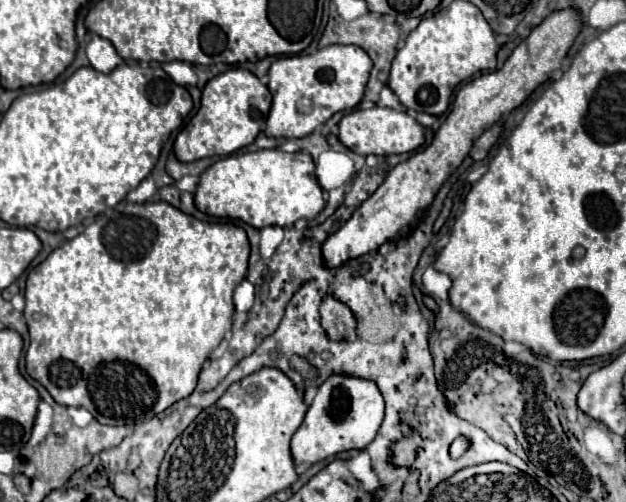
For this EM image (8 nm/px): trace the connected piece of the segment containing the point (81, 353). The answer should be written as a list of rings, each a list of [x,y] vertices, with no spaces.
[[[164,201],[154,203],[118,203],[112,209],[106,209],[106,213],[96,219],[92,225],[88,225],[78,237],[72,241],[62,243],[56,247],[46,261],[36,265],[26,279],[26,325],[30,333],[30,347],[26,351],[26,373],[36,379],[40,385],[48,389],[48,393],[54,397],[58,405],[64,407],[84,407],[92,413],[92,417],[104,425],[130,425],[148,421],[154,415],[168,409],[178,399],[188,397],[198,381],[198,373],[202,363],[208,359],[208,355],[220,345],[226,331],[232,325],[232,289],[246,277],[248,269],[248,255],[250,255],[250,243],[246,237],[246,231],[242,227],[236,227],[234,223],[208,223],[200,221],[196,217],[184,215],[176,207],[170,207]]]

